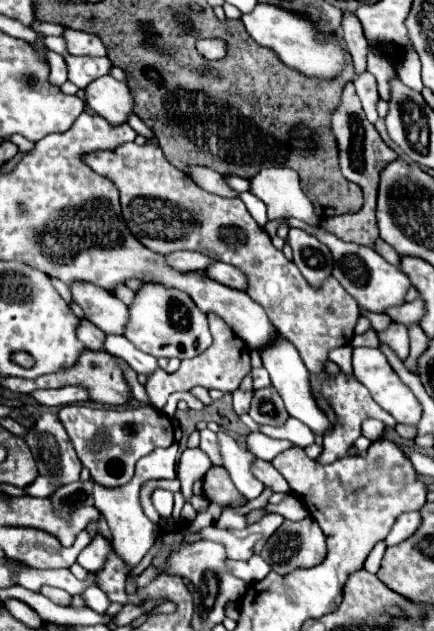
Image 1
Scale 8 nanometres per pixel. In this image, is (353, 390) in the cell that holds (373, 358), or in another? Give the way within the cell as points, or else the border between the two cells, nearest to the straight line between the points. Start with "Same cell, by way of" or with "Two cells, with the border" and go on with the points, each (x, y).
Two cells, with the border (353, 377), (356, 377), (368, 388), (378, 406), (381, 406), (388, 414), (391, 414), (397, 423)

